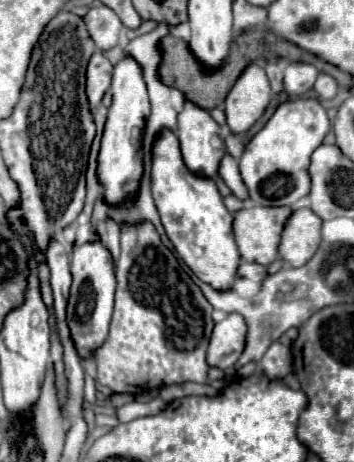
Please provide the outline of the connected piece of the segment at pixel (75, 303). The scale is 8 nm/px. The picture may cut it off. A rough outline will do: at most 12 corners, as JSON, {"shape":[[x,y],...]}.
{"shape":[[71,251],[67,323],[91,355],[107,337],[117,287],[111,251]]}

